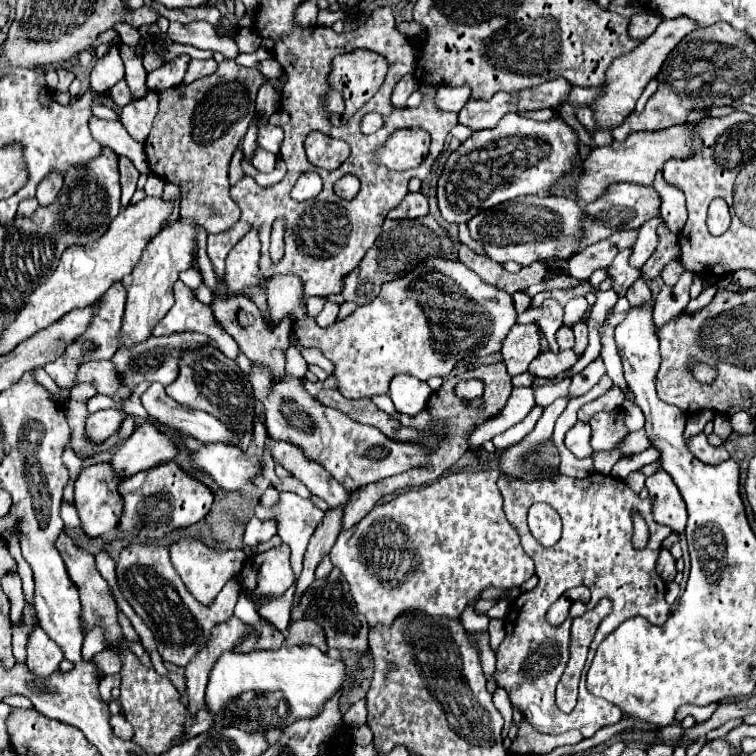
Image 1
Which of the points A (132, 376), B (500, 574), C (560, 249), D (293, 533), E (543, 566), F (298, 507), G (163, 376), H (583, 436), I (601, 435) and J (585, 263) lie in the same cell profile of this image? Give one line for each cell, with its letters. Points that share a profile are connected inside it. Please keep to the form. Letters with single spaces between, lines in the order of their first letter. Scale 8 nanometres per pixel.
A G
B
C
D F
E
H
I
J

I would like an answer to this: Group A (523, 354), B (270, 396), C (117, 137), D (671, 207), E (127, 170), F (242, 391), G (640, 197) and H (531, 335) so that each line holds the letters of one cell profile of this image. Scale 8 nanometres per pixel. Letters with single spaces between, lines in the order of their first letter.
A H
B
C
D
E
F
G

